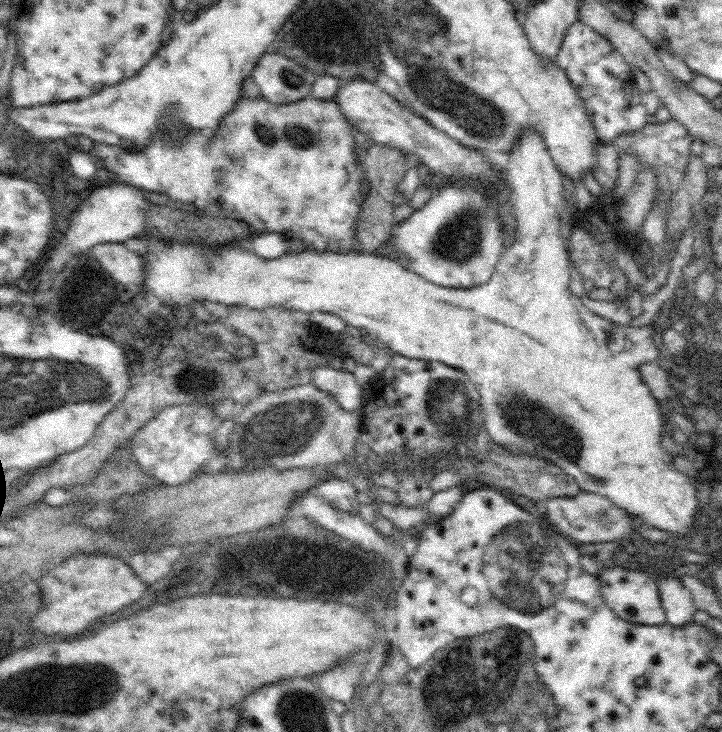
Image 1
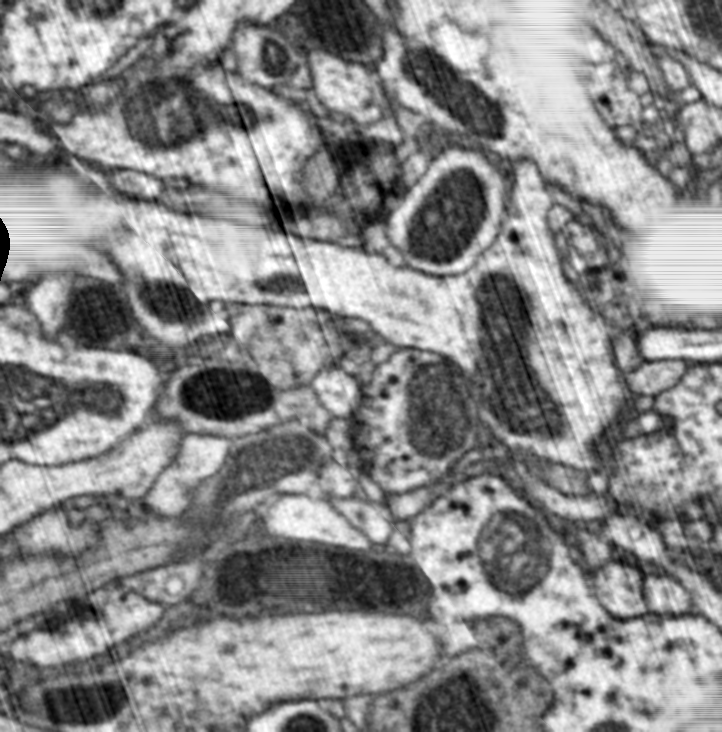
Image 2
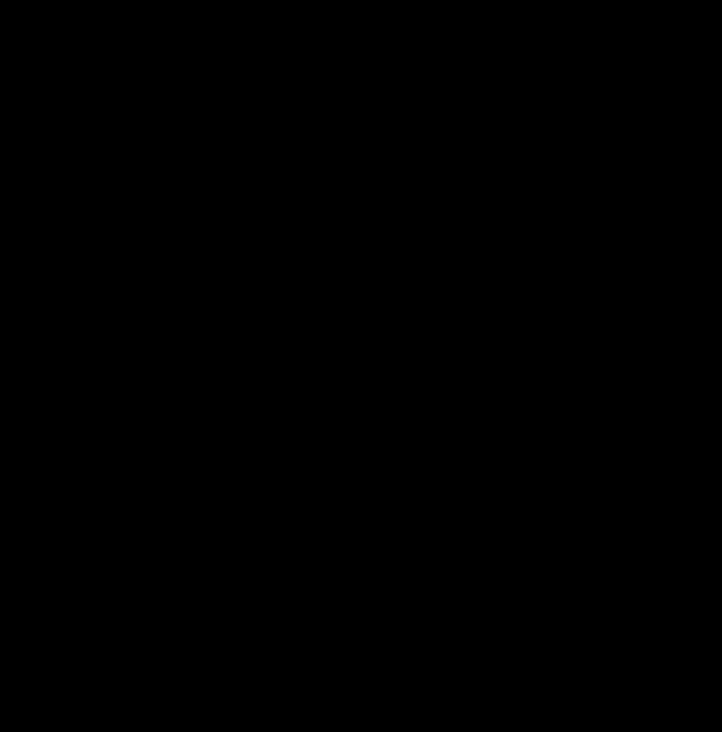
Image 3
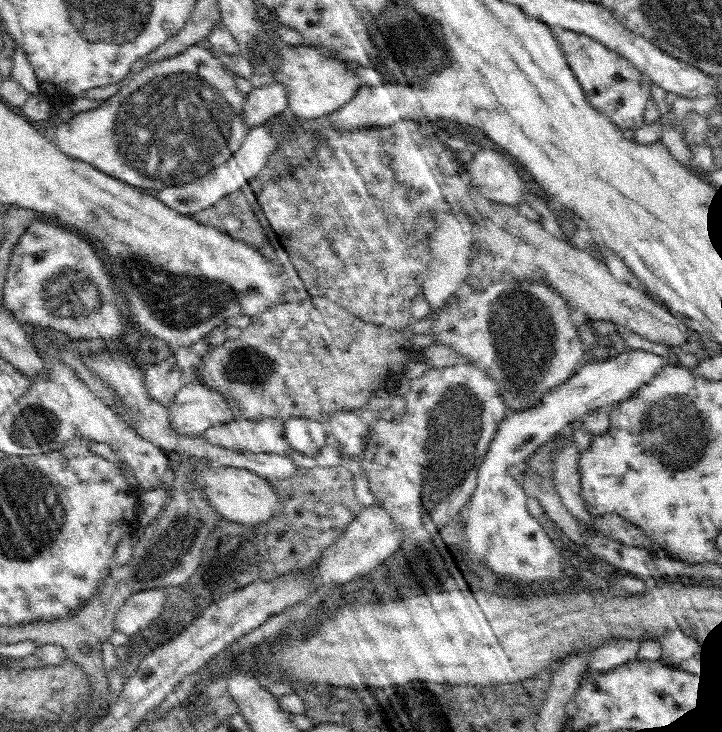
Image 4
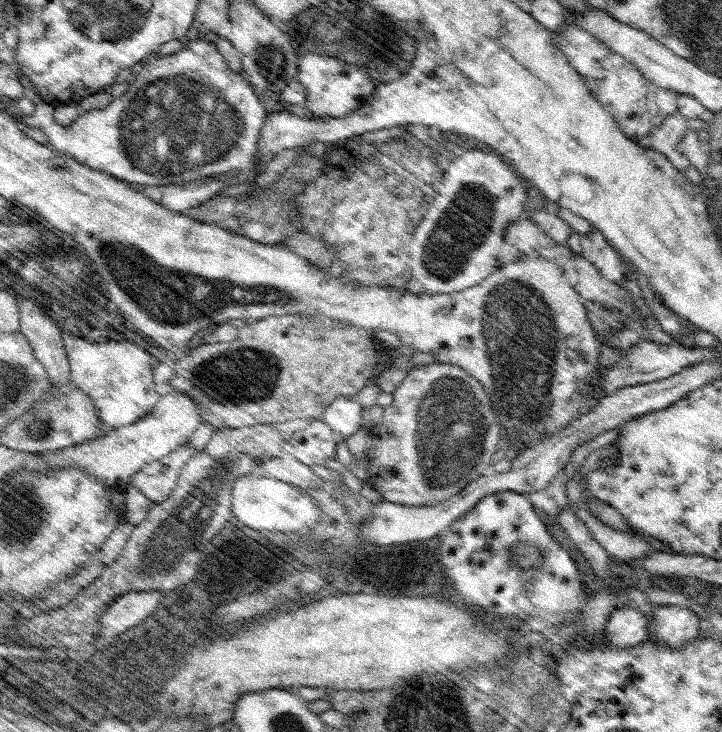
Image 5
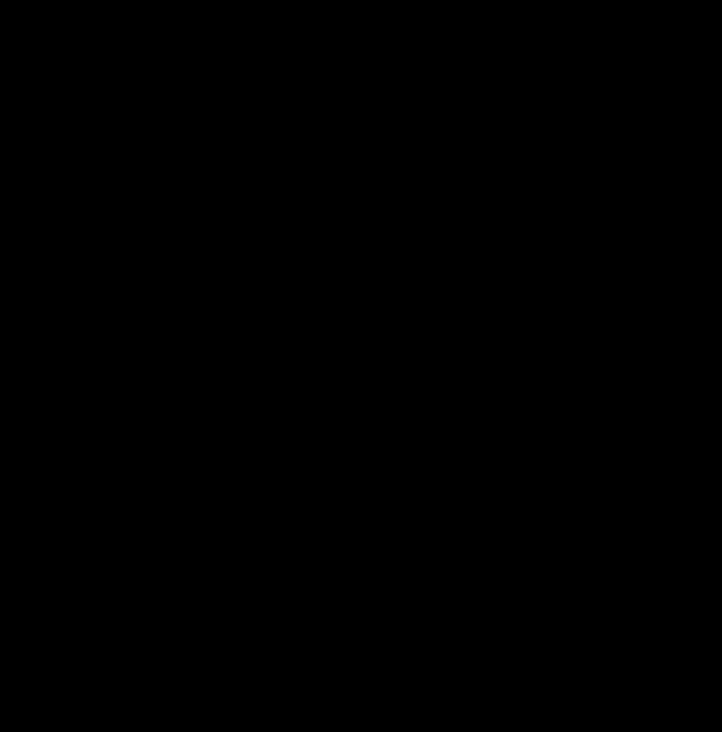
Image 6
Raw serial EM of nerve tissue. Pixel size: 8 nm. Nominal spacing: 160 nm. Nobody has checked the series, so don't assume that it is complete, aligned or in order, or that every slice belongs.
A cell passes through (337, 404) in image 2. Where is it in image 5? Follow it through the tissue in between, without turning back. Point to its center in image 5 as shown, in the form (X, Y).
(344, 418)

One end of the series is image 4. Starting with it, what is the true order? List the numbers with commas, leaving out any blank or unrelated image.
4, 5, 2, 1

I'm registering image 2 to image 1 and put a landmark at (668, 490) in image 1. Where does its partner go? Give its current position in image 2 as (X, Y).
(657, 476)

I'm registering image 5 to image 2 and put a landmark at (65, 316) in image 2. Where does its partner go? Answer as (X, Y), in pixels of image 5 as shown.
(54, 302)

